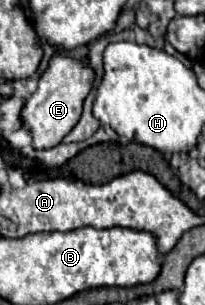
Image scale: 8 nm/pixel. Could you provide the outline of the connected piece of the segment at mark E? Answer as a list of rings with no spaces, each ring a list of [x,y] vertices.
[[[55,54],[51,58],[49,68],[39,78],[37,90],[31,94],[31,98],[25,102],[21,110],[21,124],[27,132],[31,132],[31,146],[35,150],[53,148],[61,144],[67,132],[71,132],[71,128],[79,122],[81,106],[91,90],[91,82],[93,70],[83,60],[75,60],[63,54]]]

